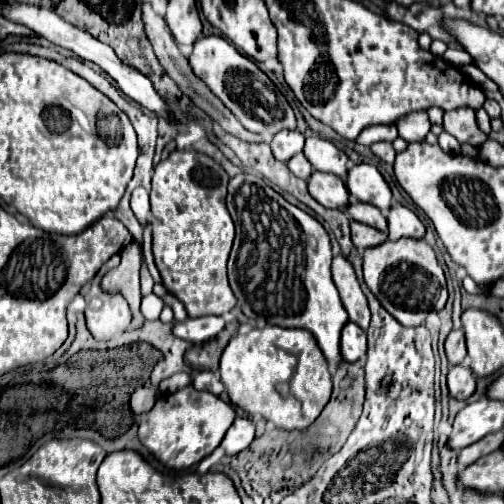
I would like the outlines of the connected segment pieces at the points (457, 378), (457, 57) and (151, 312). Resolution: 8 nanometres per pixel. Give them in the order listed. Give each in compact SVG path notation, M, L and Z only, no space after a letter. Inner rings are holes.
M453 366L447 374L447 388L451 398L467 400L475 394L475 376L463 366Z
M448 48L443 55L443 59L454 64L454 66L473 64L473 58L464 49L452 49Z
M149 294L149 296L142 298L140 310L147 320L157 320L159 319L161 310L163 310L163 302L155 294Z

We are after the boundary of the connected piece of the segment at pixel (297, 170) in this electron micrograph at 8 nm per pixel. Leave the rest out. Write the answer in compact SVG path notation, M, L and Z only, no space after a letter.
M297 154L295 158L291 158L287 166L289 166L289 170L291 170L297 178L301 178L301 180L309 180L309 176L313 174L313 166L311 166L309 160L305 158L305 154Z

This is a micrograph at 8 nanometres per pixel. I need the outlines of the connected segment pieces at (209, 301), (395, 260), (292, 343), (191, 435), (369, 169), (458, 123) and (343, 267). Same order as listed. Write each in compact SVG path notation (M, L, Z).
M175 150L169 154L169 158L165 162L161 162L157 168L155 168L155 174L153 174L153 186L151 186L151 212L153 212L153 256L155 256L155 266L163 278L163 284L185 304L185 310L187 310L187 316L189 318L199 318L199 316L219 316L223 312L229 312L233 306L235 306L235 296L229 288L229 282L227 282L227 258L229 258L229 252L231 252L231 244L233 244L233 236L235 236L235 226L233 226L233 220L227 212L227 206L225 206L225 196L227 196L227 182L229 182L229 176L227 172L209 156L201 154L201 152L195 152L195 150Z
M385 240L363 252L363 278L383 308L403 326L423 324L427 312L441 310L447 302L447 284L433 248L425 240Z
M269 326L263 330L255 328L249 334L233 336L221 354L221 380L235 406L243 408L251 416L261 414L265 416L265 420L273 422L277 428L283 430L307 428L315 420L315 416L319 416L323 406L329 402L333 390L333 378L329 372L327 358L323 356L321 348L315 344L311 332L289 330L279 326Z
M189 384L173 394L157 398L149 412L139 416L139 440L153 456L171 470L187 470L209 456L235 420L235 410L211 392L199 392Z
M369 164L353 166L349 170L347 190L355 200L373 204L383 214L387 214L391 210L391 200L393 200L391 188L383 180L383 176L379 174L379 170L375 166L369 166Z
M469 106L445 112L443 130L455 136L459 142L467 142L471 146L481 146L487 140L487 134L481 132L475 122L475 110Z
M335 256L333 264L331 264L331 272L333 272L333 282L339 290L341 302L349 314L349 320L355 322L357 326L361 326L363 330L369 326L369 306L367 306L367 298L355 278L353 266L349 264L347 258L343 256Z

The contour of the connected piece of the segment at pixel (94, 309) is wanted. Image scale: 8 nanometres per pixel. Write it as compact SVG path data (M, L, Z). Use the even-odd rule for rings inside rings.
M115 254L93 278L91 288L85 294L87 308L85 308L85 318L87 318L87 328L93 334L95 340L111 340L117 334L123 334L129 330L133 314L129 310L129 304L123 294L111 294L101 288L101 278L107 270L119 266L119 254Z

